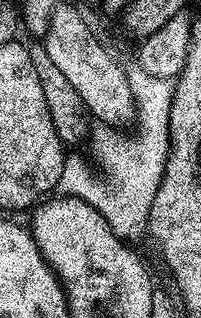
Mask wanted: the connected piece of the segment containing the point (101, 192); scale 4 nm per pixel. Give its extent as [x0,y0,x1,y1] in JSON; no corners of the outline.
[58,108,168,243]

